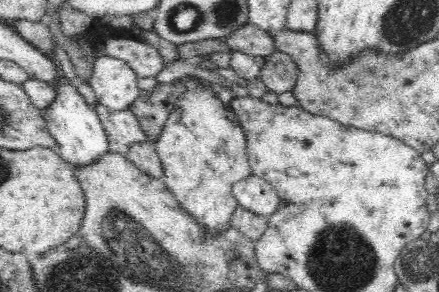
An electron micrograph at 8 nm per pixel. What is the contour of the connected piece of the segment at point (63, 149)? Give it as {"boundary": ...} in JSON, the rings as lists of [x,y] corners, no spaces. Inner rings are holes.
{"boundary":[[[59,74],[59,78],[55,78],[53,88],[55,88],[57,96],[45,110],[41,110],[41,118],[47,122],[49,134],[59,142],[59,146],[57,146],[59,154],[71,166],[83,166],[83,164],[95,162],[101,154],[111,150],[109,138],[105,136],[105,130],[101,124],[101,118],[97,116],[95,108],[79,94],[77,86],[71,84],[69,78],[65,78],[65,74]]]}

